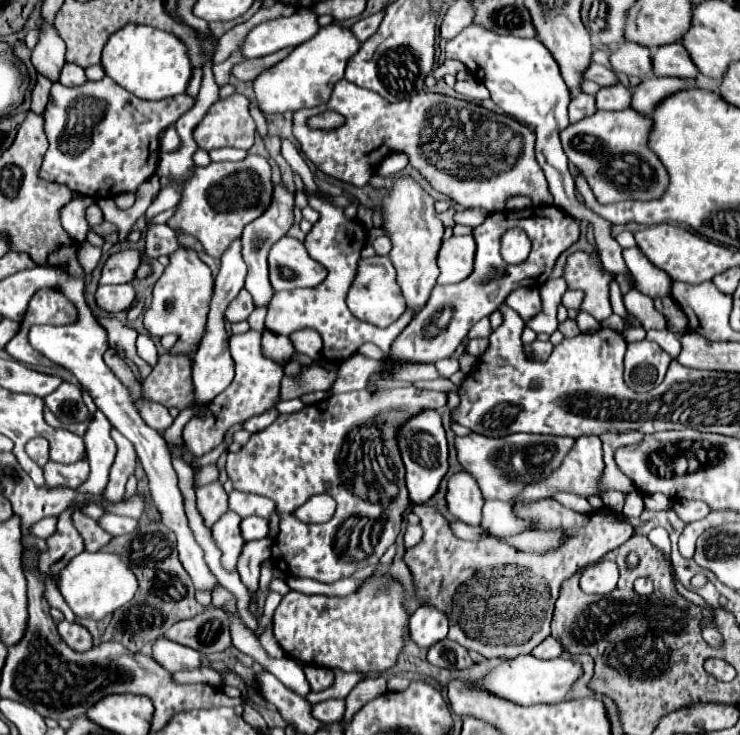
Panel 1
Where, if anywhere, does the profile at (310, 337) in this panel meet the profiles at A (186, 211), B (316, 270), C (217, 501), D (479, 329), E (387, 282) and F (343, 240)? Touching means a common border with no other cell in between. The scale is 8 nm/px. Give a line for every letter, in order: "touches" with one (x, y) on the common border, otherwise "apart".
A: apart
B: apart
C: apart
D: apart
E: apart
F: touches (318, 335)

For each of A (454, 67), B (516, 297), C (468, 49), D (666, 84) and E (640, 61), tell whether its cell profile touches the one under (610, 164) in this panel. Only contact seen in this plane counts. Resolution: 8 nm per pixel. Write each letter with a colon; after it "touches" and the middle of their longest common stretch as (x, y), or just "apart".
A: apart
B: apart
C: touches (561, 143)
D: touches (638, 111)
E: apart

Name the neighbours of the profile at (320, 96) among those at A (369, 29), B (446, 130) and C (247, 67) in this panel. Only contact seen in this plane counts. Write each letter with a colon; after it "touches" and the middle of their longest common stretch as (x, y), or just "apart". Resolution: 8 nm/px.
A: touches (355, 35)
B: touches (323, 103)
C: touches (272, 66)

